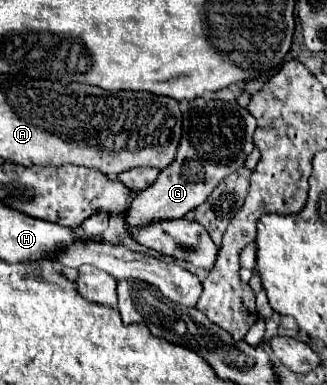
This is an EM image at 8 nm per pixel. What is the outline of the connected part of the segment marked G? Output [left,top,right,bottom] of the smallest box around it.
[125,96,255,236]

